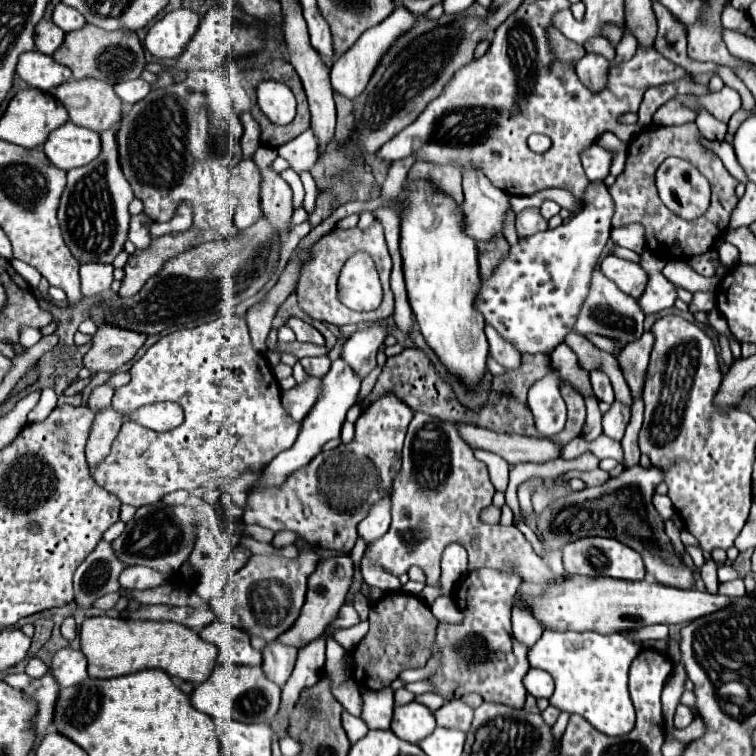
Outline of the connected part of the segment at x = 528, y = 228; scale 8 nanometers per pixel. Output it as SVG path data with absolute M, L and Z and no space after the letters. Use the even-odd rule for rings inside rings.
M538 207L522 209L516 215L516 231L518 231L518 237L528 237L528 235L534 235L534 233L544 231L544 229L548 229L548 221L540 215L540 209Z

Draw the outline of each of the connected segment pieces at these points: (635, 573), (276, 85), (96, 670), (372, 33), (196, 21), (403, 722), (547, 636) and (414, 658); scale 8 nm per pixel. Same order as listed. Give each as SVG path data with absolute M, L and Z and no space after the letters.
M584 537L578 541L572 541L562 549L564 569L570 575L586 575L586 577L614 577L624 581L642 581L646 575L644 561L638 551L630 549L628 545L622 545L620 541L608 539L608 537Z
M262 81L256 87L258 107L274 125L288 125L296 113L294 93L280 81Z
M90 617L80 631L82 653L88 659L88 675L96 679L120 677L144 669L162 669L170 677L202 683L216 667L214 645L202 641L198 633L180 623L154 621L124 621L116 617Z
M396 7L380 25L376 27L370 27L368 31L364 31L360 35L360 39L342 55L334 61L334 67L330 71L330 81L334 85L334 91L338 91L340 95L344 95L346 99L354 101L368 85L374 69L378 67L378 63L382 61L382 57L388 53L388 49L404 35L408 33L412 27L416 25L416 19L414 15L406 9L406 7Z
M176 9L156 21L146 39L144 47L156 59L176 59L186 49L200 25L200 17L190 9Z
M408 703L408 705L400 705L394 709L394 717L392 717L392 731L410 743L418 743L424 737L428 737L436 727L436 719L432 715L432 711L422 705L422 703Z
M544 629L542 637L530 647L528 661L530 667L544 669L554 679L554 695L550 697L550 705L554 705L560 711L566 711L570 715L580 715L588 723L592 723L600 733L606 733L610 737L620 737L630 733L634 727L634 705L628 695L628 669L634 657L638 655L638 645L628 641L626 637L620 637L618 633L612 635L600 635L594 631L576 633L576 631L552 631Z
M390 593L384 599L376 601L370 609L370 631L368 635L358 643L354 649L354 681L360 683L362 687L368 689L384 689L388 687L398 675L406 669L418 669L424 667L428 657L430 657L430 645L434 645L434 633L436 633L438 621L432 615L430 607L424 605L418 597L414 595L404 595L404 593Z

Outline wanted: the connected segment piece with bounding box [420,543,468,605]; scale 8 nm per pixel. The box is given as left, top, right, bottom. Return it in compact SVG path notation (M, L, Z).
M452 543L450 547L444 549L442 555L442 577L440 577L440 585L438 587L430 587L426 585L420 593L420 599L426 601L428 605L434 603L434 599L448 595L452 597L456 591L456 583L468 573L468 555L466 549L458 543Z

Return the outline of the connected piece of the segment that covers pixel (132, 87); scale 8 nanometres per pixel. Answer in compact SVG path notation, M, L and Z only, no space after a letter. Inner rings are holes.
M142 79L124 81L124 83L114 85L116 95L118 95L124 103L128 103L128 105L134 105L136 101L144 99L144 97L150 93L150 89L152 89L152 87L150 87L150 83L146 83L146 81L142 81Z

